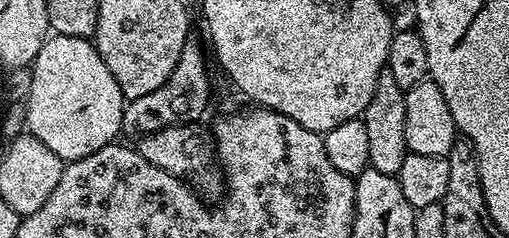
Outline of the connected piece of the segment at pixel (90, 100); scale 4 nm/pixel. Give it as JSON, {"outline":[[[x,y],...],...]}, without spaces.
{"outline":[[[50,35],[33,59],[31,69],[33,77],[27,99],[27,113],[31,118],[32,135],[39,138],[47,150],[55,150],[61,161],[68,162],[87,158],[87,154],[95,154],[95,150],[118,139],[127,101],[119,90],[119,82],[111,78],[111,70],[107,70],[107,62],[103,62],[97,53],[97,45],[92,39]]]}

